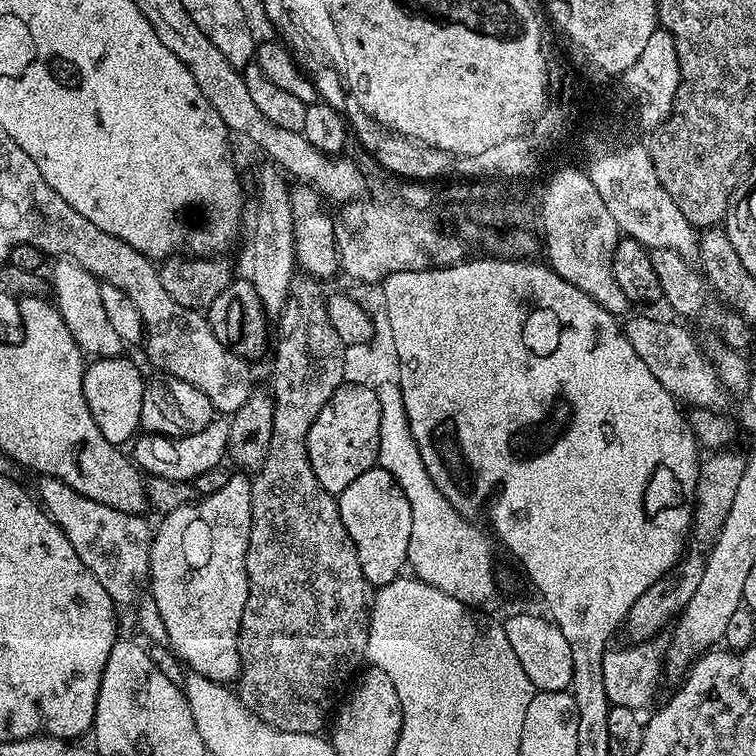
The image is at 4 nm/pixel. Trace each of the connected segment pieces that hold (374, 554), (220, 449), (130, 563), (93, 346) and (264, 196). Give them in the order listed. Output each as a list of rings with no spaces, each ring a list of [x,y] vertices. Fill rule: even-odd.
[[[379,466],[366,470],[362,474],[358,474],[358,478],[354,478],[354,482],[350,482],[350,486],[346,486],[344,492],[339,493],[338,503],[342,522],[354,542],[358,562],[362,566],[362,574],[368,579],[368,583],[379,586],[401,579],[403,572],[400,571],[405,571],[408,563],[410,518],[412,515],[410,514],[410,502],[406,502],[406,494],[402,494],[395,478]]]
[[[214,418],[205,428],[189,436],[144,434],[131,445],[130,456],[141,473],[148,476],[195,482],[198,474],[206,474],[206,470],[221,467],[228,451],[228,425],[227,419]]]
[[[40,476],[38,482],[40,482],[40,496],[38,492],[40,507],[47,512],[57,527],[64,531],[70,546],[74,546],[74,554],[82,558],[86,570],[90,570],[90,574],[94,574],[94,578],[102,582],[102,590],[110,594],[113,605],[121,606],[120,604],[128,603],[131,605],[137,599],[136,590],[140,583],[148,580],[154,532],[150,524],[148,528],[147,522],[144,521],[145,517],[102,506],[102,502],[94,502],[78,494],[78,490],[66,486],[66,482],[53,476]]]
[[[67,258],[55,261],[50,276],[50,290],[52,288],[56,309],[62,314],[62,322],[70,330],[74,342],[78,342],[80,351],[92,358],[118,356],[125,351],[126,345],[122,338],[118,338],[114,326],[106,318],[106,310],[102,307],[101,281],[90,275],[85,268],[78,266],[78,262]]]
[[[264,162],[260,168],[260,173],[256,176],[256,188],[260,191],[260,217],[256,220],[256,232],[252,232],[243,241],[244,249],[240,252],[240,272],[239,275],[254,286],[258,293],[258,298],[264,307],[264,313],[270,318],[279,318],[282,310],[286,306],[288,291],[292,285],[292,277],[297,275],[298,265],[296,263],[296,247],[294,246],[294,222],[290,214],[290,186],[287,185],[285,173],[281,172],[275,164]]]

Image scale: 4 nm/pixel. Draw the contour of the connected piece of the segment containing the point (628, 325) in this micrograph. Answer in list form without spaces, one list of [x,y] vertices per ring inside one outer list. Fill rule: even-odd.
[[[629,315],[623,321],[624,337],[634,346],[634,354],[650,366],[650,374],[666,386],[666,390],[681,405],[696,410],[716,410],[726,397],[725,389],[716,376],[709,357],[696,345],[696,340],[680,324],[671,324],[668,320],[655,320],[652,316]]]

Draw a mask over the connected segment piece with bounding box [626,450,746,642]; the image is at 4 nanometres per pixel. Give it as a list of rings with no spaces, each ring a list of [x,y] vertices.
[[[716,450],[705,455],[700,462],[700,473],[696,483],[696,499],[694,501],[694,519],[690,529],[690,539],[687,541],[687,551],[677,560],[668,575],[664,576],[654,586],[650,586],[630,606],[626,617],[629,641],[649,641],[656,632],[666,627],[683,612],[686,602],[694,598],[698,586],[702,582],[702,570],[706,570],[705,554],[712,548],[722,530],[722,522],[726,514],[730,514],[730,506],[734,503],[734,493],[738,490],[738,482],[742,478],[742,470],[746,470],[746,456],[742,451]]]

